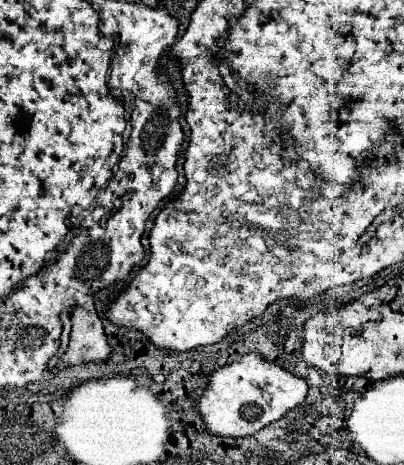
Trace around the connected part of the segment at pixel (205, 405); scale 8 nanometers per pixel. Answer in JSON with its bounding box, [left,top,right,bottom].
[198,354,308,436]

